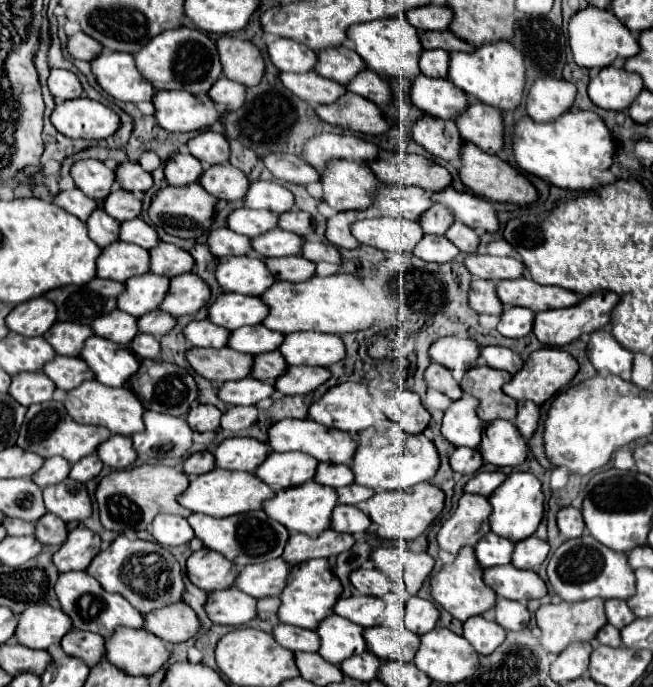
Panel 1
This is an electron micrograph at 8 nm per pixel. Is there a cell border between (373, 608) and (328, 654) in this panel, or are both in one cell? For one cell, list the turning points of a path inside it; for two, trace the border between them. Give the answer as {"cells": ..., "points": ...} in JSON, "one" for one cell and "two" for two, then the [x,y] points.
{"cells":"two","points":[[334,614],[340,615],[345,619],[349,619],[349,621],[352,621],[357,625],[363,626],[364,628]]}

